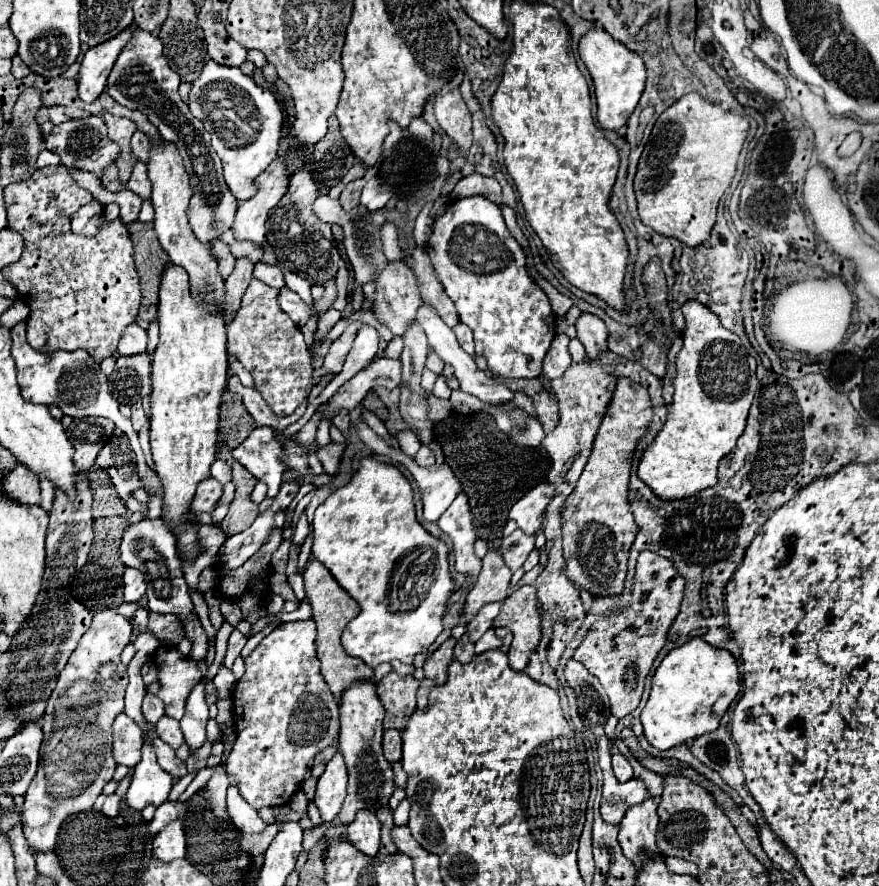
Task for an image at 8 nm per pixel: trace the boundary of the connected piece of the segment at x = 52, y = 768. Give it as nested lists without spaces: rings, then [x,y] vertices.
[[[103,609],[103,611],[95,613],[91,627],[79,639],[79,645],[71,653],[65,669],[59,675],[57,687],[53,689],[53,693],[47,701],[47,709],[45,709],[45,715],[41,721],[45,739],[43,739],[43,747],[41,747],[39,769],[25,793],[25,803],[23,803],[23,811],[21,811],[21,817],[23,817],[21,825],[25,831],[25,839],[29,843],[29,849],[33,853],[53,851],[63,821],[73,813],[89,811],[93,807],[97,795],[103,791],[103,787],[113,777],[117,763],[111,755],[111,739],[113,739],[111,723],[119,713],[123,713],[127,667],[121,663],[119,655],[129,641],[131,641],[129,619],[121,617],[115,609]]]

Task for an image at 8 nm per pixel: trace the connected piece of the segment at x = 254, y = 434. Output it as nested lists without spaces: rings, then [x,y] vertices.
[[[257,427],[251,431],[249,439],[233,451],[233,459],[237,459],[259,481],[267,483],[269,497],[277,495],[285,471],[285,463],[281,463],[281,447],[283,443],[277,441],[271,427]]]

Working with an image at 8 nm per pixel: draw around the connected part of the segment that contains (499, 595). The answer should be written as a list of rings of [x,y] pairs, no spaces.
[[[489,551],[483,557],[483,569],[475,587],[467,595],[467,611],[477,613],[481,605],[491,601],[503,601],[509,595],[509,567],[505,567],[503,557],[497,551]]]

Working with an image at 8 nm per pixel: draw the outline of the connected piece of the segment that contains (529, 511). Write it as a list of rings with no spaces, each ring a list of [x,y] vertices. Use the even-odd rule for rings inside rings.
[[[539,483],[537,487],[529,489],[513,507],[509,509],[509,519],[517,523],[517,527],[529,535],[541,529],[541,515],[553,497],[555,487],[551,483]]]

